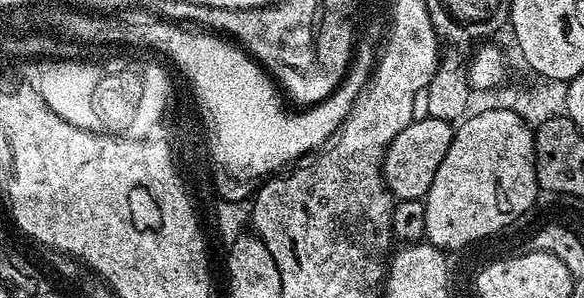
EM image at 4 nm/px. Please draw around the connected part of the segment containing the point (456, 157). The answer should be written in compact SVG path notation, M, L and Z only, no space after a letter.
M507 108L488 110L478 116L465 119L455 129L452 144L444 156L444 161L440 163L440 169L436 171L436 177L432 179L432 188L428 188L424 199L426 204L425 241L431 242L443 252L451 252L450 250L462 252L466 250L462 242L468 242L473 246L473 241L478 239L478 234L486 235L486 230L494 230L494 226L502 226L502 222L510 222L510 218L514 218L514 214L522 214L522 210L526 210L526 206L530 206L530 198L534 198L534 158L530 158L534 153L534 136L535 131L532 129L531 123L523 119L517 111Z

